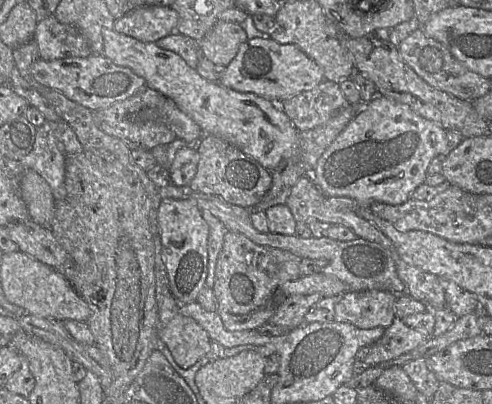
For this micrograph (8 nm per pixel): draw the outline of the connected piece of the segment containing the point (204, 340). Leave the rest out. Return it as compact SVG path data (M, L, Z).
M173 294L161 295L157 332L160 344L168 346L176 363L189 368L206 356L211 339L196 320L179 312L180 305Z

